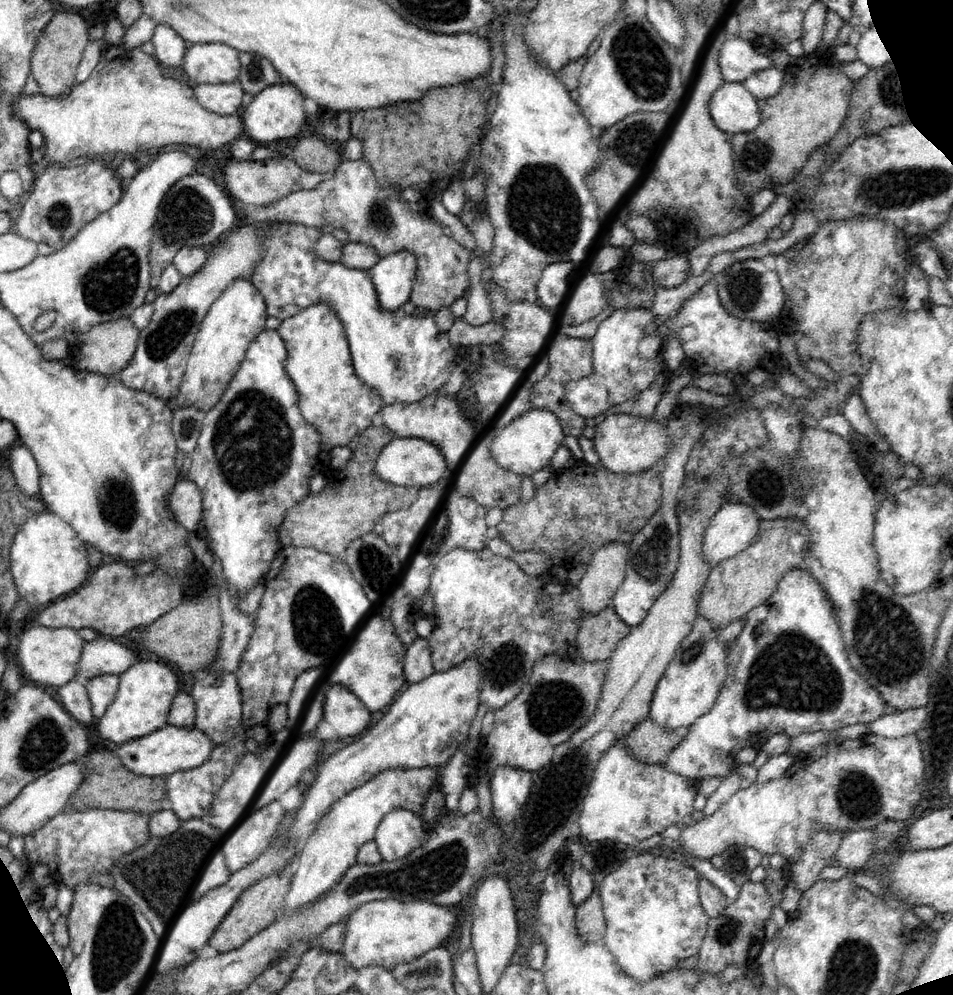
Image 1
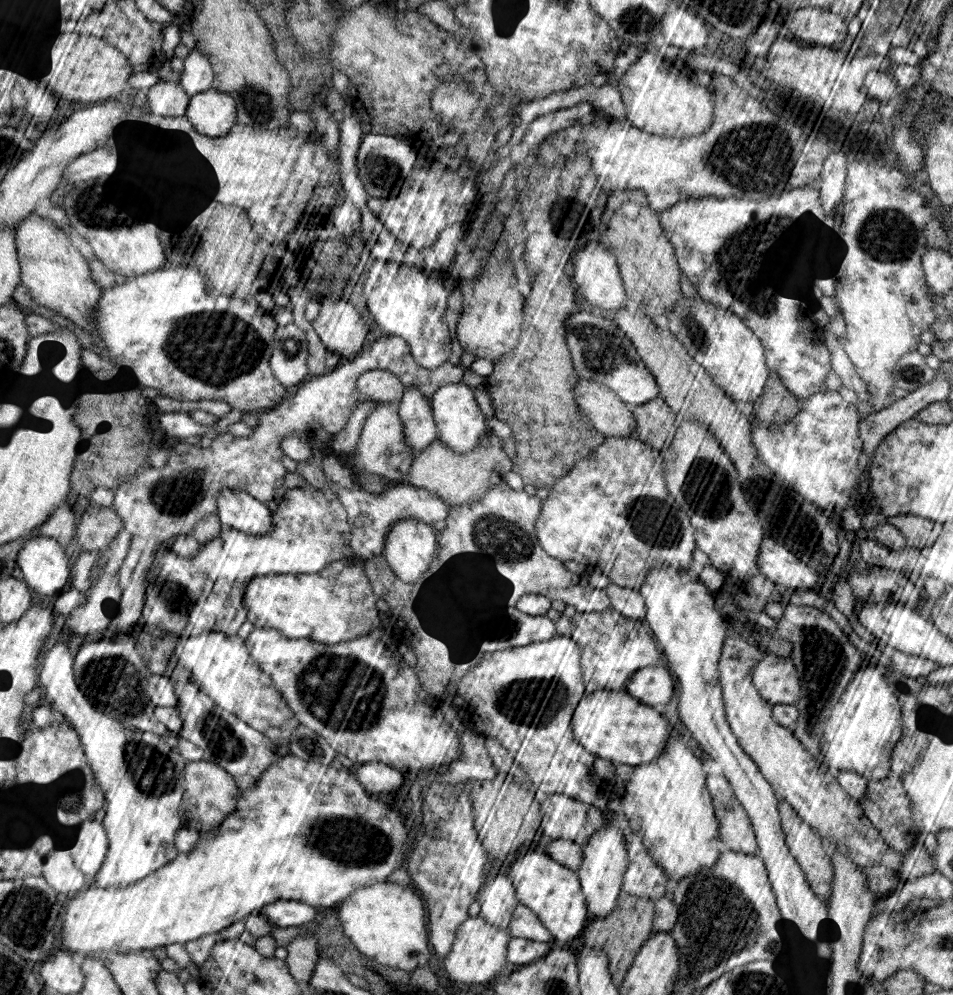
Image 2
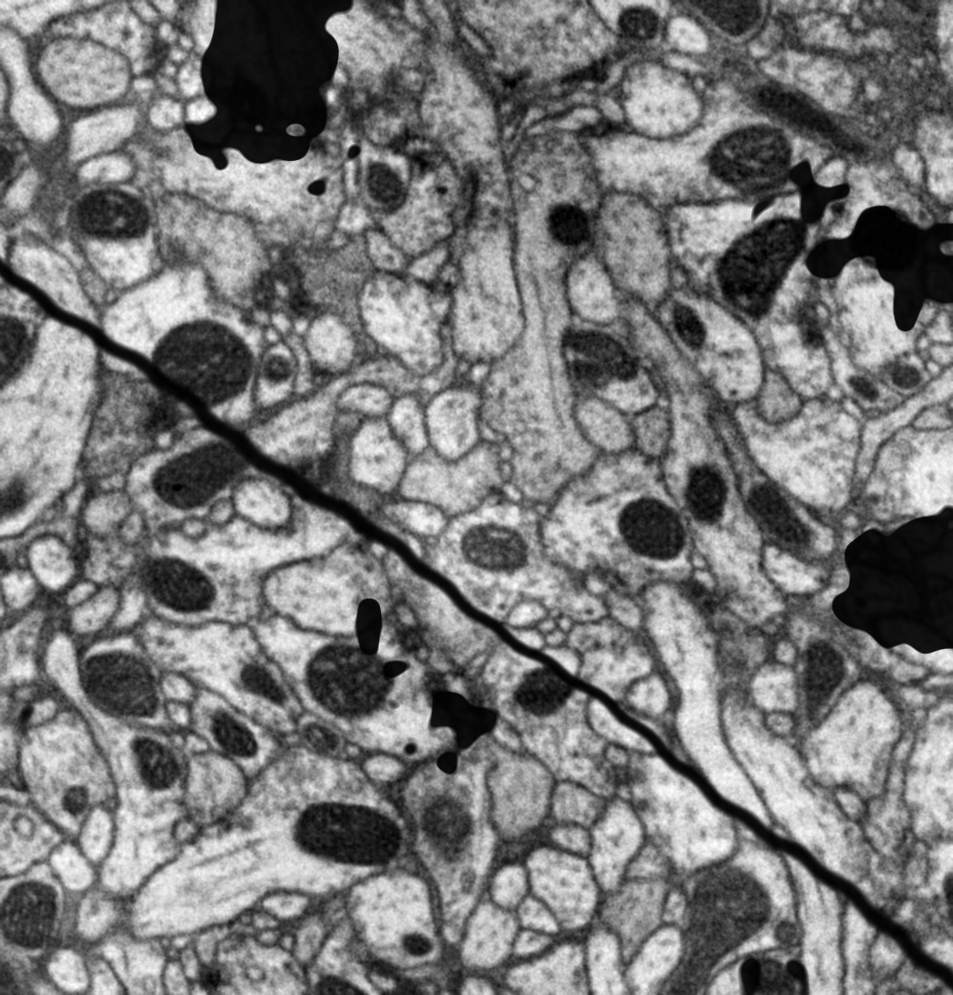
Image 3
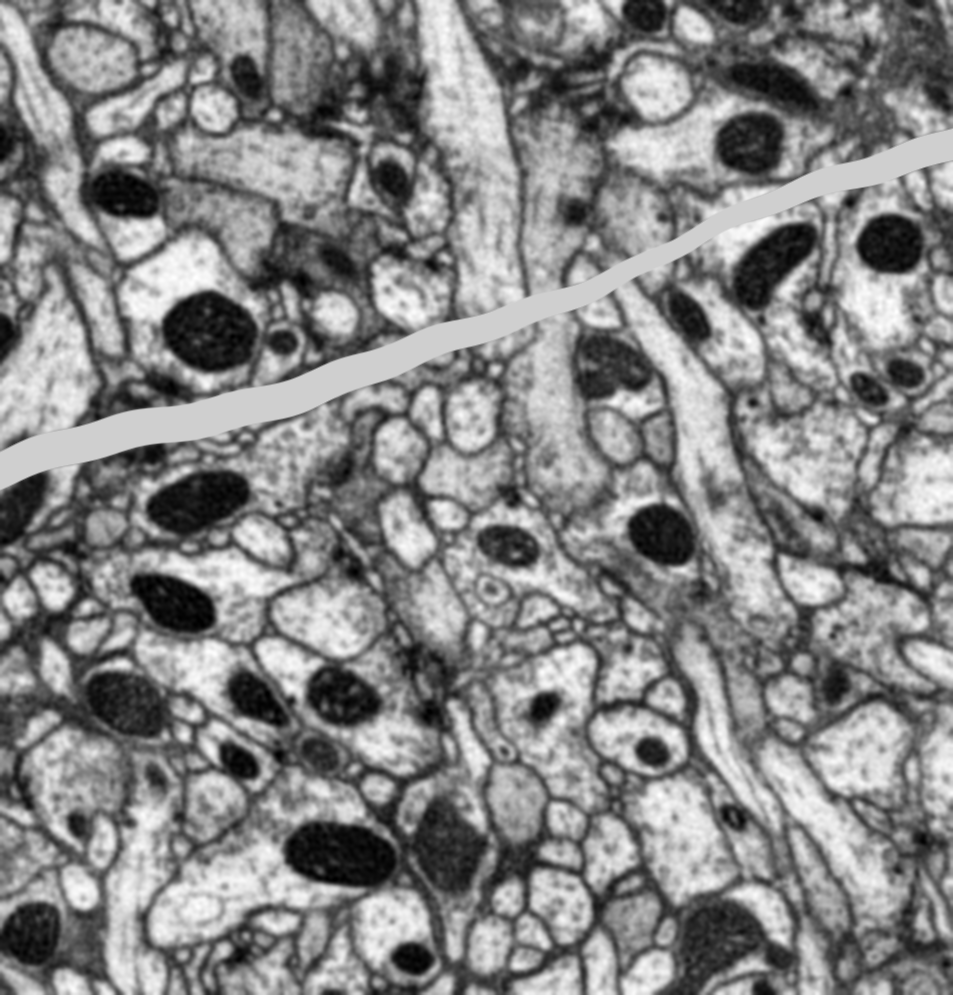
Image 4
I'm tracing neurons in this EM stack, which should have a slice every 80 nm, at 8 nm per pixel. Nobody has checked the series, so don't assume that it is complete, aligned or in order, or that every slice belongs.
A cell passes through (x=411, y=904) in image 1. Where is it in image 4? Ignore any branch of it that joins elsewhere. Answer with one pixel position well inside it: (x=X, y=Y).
(x=860, y=756)

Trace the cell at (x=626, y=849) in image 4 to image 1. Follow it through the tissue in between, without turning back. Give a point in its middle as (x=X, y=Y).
(x=169, y=751)

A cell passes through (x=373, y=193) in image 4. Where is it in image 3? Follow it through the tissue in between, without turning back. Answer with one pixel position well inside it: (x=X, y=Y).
(x=353, y=219)

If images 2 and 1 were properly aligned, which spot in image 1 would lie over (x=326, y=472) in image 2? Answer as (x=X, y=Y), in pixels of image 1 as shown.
(x=461, y=354)

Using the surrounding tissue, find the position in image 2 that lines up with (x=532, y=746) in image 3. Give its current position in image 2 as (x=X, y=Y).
(x=523, y=758)

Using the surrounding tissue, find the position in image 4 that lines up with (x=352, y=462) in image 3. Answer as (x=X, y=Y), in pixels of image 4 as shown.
(x=370, y=458)

